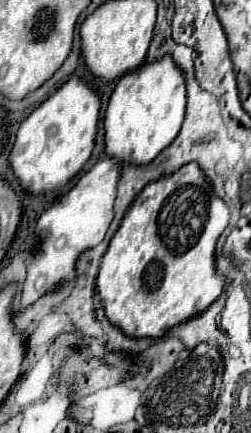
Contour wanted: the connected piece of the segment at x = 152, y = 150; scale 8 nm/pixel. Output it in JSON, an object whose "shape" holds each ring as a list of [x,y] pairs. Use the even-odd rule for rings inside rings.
{"shape":[[[171,56],[145,62],[119,78],[105,112],[105,152],[123,162],[149,164],[179,134],[185,118],[185,76]]]}

